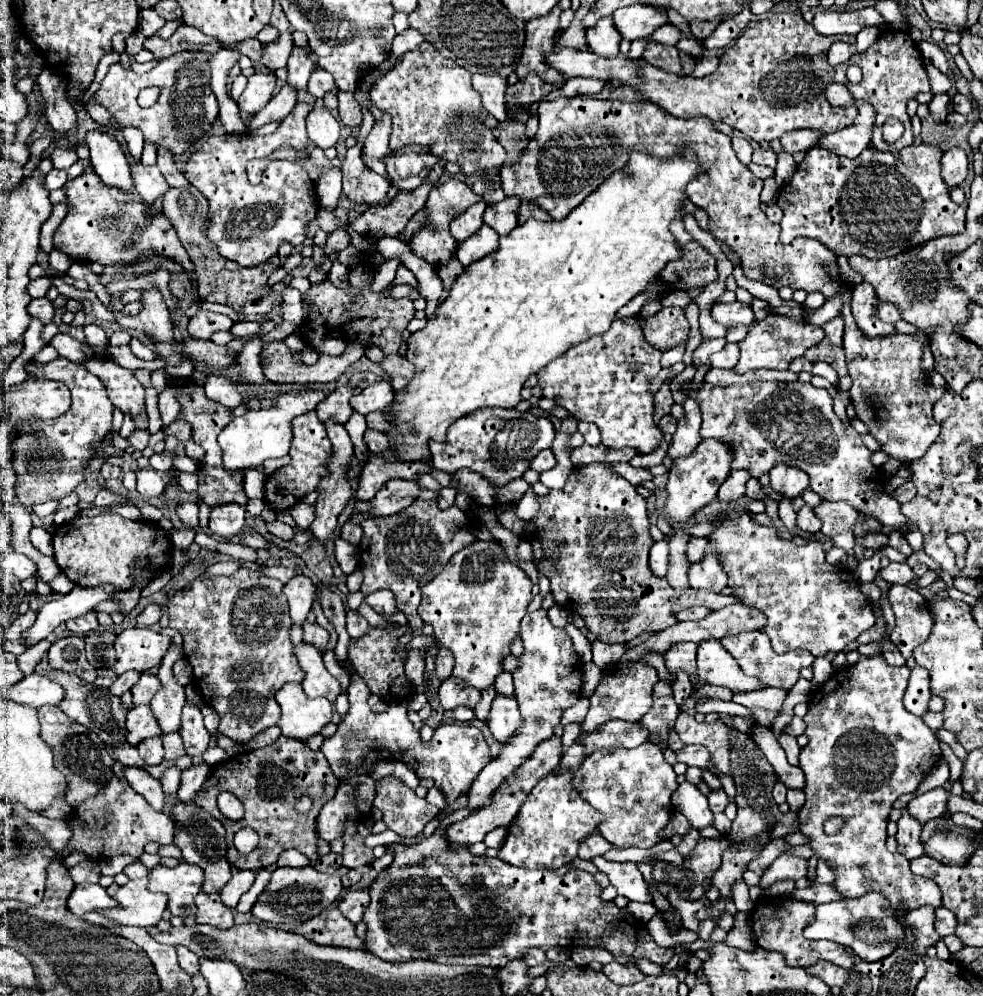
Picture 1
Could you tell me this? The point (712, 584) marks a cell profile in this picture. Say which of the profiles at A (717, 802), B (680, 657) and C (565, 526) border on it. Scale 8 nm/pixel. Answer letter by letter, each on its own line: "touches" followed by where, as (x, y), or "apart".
A: apart
B: apart
C: touches (705, 589)

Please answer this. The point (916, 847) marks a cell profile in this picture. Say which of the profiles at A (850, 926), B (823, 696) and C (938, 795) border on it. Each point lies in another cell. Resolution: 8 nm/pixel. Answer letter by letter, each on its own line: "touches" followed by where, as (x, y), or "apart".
A: apart
B: touches (903, 855)
C: touches (914, 816)

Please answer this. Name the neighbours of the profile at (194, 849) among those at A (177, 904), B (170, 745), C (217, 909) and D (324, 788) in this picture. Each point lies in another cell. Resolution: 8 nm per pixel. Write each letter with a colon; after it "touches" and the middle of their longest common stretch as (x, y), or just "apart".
A: touches (201, 870)
B: apart
C: touches (209, 894)
D: touches (225, 844)

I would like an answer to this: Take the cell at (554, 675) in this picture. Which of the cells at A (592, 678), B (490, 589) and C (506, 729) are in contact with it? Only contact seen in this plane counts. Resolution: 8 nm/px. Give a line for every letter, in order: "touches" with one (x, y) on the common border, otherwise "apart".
A: touches (581, 680)
B: touches (520, 624)
C: touches (521, 721)

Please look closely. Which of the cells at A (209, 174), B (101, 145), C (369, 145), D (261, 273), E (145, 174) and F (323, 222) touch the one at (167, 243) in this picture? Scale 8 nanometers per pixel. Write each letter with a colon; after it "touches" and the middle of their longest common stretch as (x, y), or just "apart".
A: apart
B: touches (112, 186)
C: apart
D: touches (180, 243)
E: touches (142, 202)
F: apart

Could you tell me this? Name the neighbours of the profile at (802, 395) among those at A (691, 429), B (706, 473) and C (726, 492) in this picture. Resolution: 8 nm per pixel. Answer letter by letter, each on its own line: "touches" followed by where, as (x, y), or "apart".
A: touches (701, 416)
B: touches (725, 446)
C: touches (743, 470)

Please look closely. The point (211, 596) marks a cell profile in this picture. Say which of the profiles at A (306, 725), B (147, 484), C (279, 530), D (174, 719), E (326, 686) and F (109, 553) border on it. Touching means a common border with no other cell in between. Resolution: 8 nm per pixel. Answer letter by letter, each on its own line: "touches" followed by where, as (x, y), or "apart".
A: touches (276, 700)
B: apart
C: apart
D: touches (181, 638)
E: touches (298, 664)
F: apart

